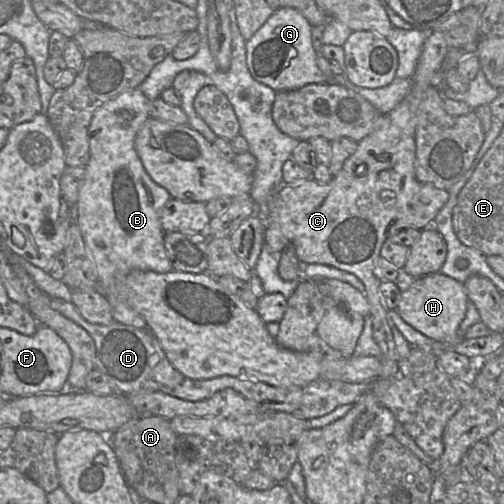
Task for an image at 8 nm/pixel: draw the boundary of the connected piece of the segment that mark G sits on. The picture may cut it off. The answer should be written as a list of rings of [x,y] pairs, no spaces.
[[[280,7],[246,41],[247,66],[253,78],[276,92],[302,88],[308,84],[328,84],[316,63],[312,46],[312,26],[296,9]]]

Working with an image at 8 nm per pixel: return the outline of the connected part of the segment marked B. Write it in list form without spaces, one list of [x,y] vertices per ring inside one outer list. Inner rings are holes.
[[[139,88],[120,93],[99,107],[90,122],[90,157],[76,202],[77,219],[86,248],[98,274],[98,284],[111,306],[114,321],[146,328],[144,318],[126,303],[124,277],[134,270],[173,271],[164,247],[160,221],[163,206],[172,198],[146,172],[135,150],[135,137],[149,117],[150,100]]]

